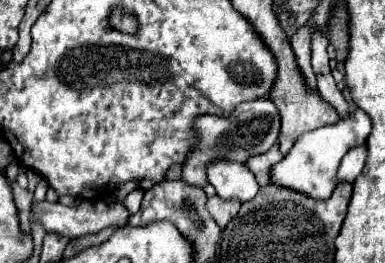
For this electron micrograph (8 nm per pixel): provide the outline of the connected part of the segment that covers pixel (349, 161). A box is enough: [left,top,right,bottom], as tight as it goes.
[338,145,368,183]

